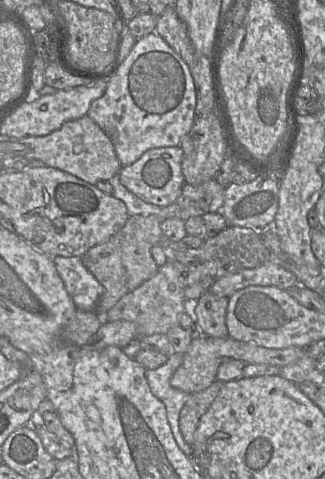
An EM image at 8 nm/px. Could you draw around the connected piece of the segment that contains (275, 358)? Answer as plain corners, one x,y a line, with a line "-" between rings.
202,335
191,341
188,350
183,354
182,363
170,379
170,384
175,389
194,394
204,390
216,380
218,367
225,359
237,359
243,361
245,364
267,364
284,367
298,361
303,354
304,348
300,347
283,349
266,348
254,343
238,341
229,336
225,338
213,338

